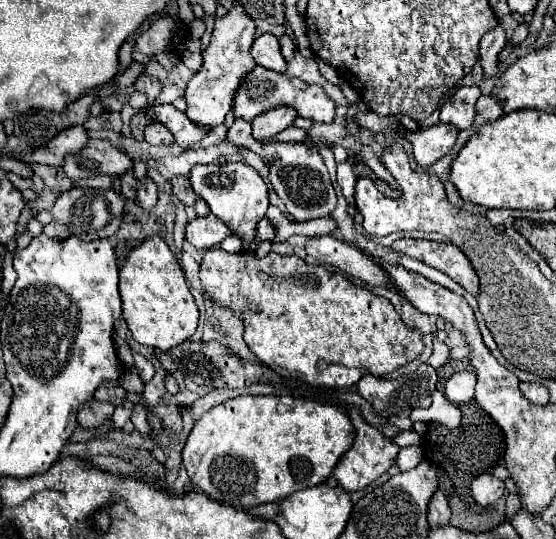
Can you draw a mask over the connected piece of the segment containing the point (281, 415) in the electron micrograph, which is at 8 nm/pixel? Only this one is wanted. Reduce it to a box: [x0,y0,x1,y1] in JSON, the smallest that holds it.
[182,395,356,509]

